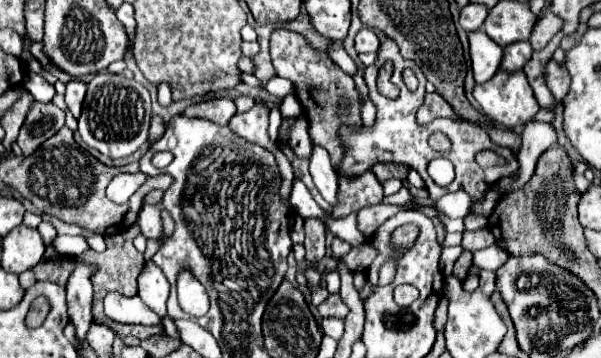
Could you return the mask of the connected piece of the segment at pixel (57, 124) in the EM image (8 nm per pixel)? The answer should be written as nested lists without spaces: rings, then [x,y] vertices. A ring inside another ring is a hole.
[[[34,101],[30,105],[30,111],[28,111],[26,121],[18,135],[18,145],[22,147],[24,155],[32,155],[32,151],[36,151],[36,147],[40,147],[40,143],[50,139],[65,125],[65,112],[58,109],[52,101],[48,101],[48,103]]]

